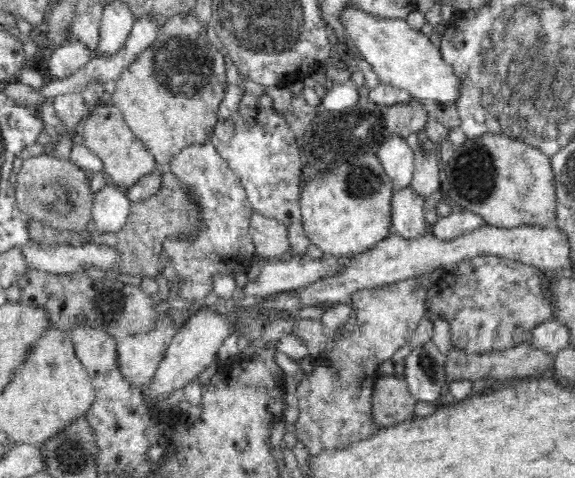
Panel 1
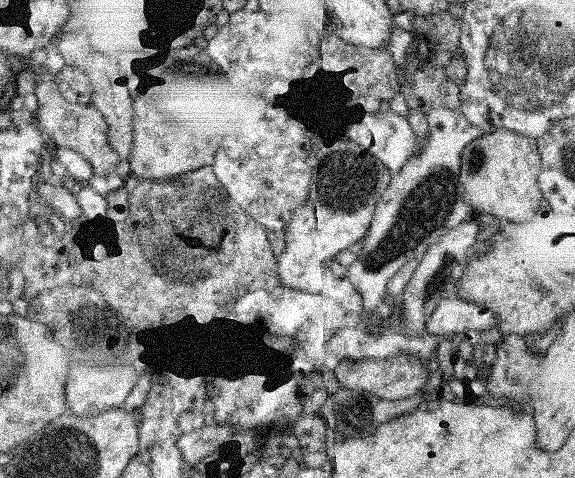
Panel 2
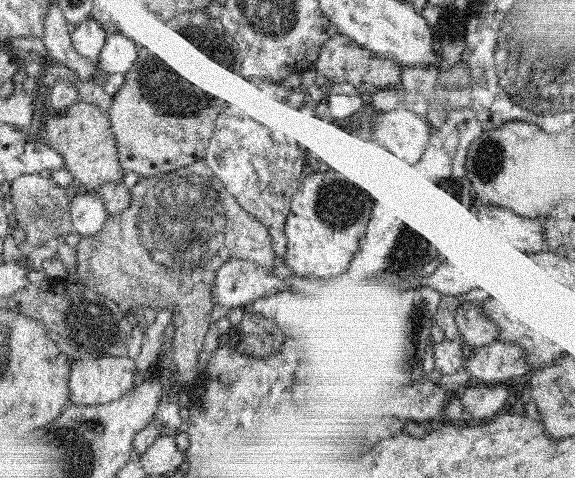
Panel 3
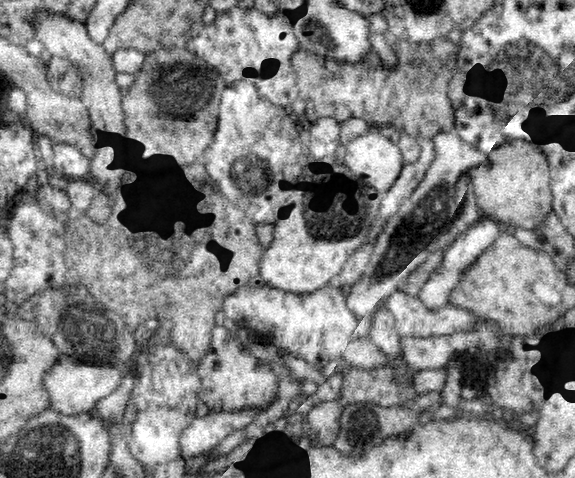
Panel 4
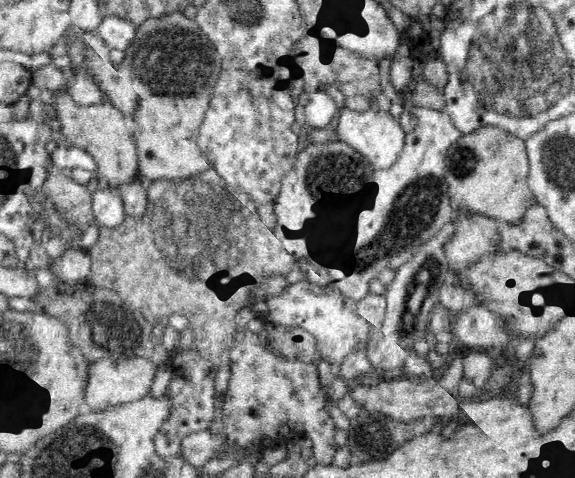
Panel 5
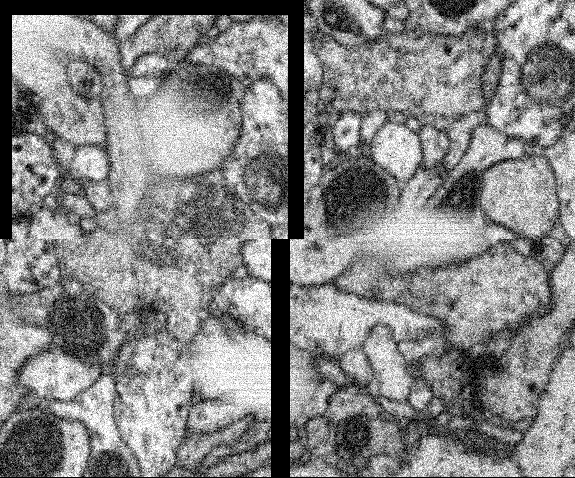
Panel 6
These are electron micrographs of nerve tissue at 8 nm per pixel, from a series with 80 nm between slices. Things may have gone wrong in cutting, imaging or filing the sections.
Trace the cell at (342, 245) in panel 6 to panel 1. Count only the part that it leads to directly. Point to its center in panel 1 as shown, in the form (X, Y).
(345, 210)

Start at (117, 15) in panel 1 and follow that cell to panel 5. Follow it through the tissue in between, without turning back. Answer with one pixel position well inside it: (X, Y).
(117, 32)

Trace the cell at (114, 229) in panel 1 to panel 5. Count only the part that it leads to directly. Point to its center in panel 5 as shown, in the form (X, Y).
(108, 208)

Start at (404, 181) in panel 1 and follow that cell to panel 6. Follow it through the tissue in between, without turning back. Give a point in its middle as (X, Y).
(397, 148)

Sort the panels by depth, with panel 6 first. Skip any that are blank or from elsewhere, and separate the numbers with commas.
6, 4, 2, 5, 3, 1

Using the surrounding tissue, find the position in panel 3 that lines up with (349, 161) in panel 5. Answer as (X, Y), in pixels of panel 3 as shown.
(350, 190)

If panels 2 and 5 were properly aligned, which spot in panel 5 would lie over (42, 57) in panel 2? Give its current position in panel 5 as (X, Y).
(54, 56)

